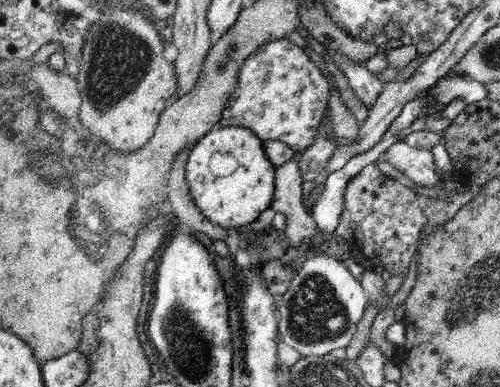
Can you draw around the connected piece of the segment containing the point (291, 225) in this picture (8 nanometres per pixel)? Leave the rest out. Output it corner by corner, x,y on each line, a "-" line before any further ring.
295,156
286,164
276,167
276,194
271,208
275,212
286,215
284,234
292,248
300,247
308,238
318,233
318,226
303,205
302,185
304,180
298,166
299,156

